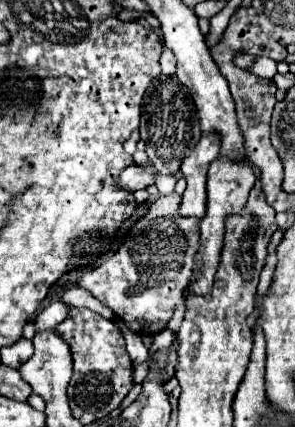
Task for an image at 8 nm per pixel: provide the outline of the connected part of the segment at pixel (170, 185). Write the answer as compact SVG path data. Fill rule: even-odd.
M171 175L156 176L155 185L162 194L168 194L174 191L176 183L176 179Z

